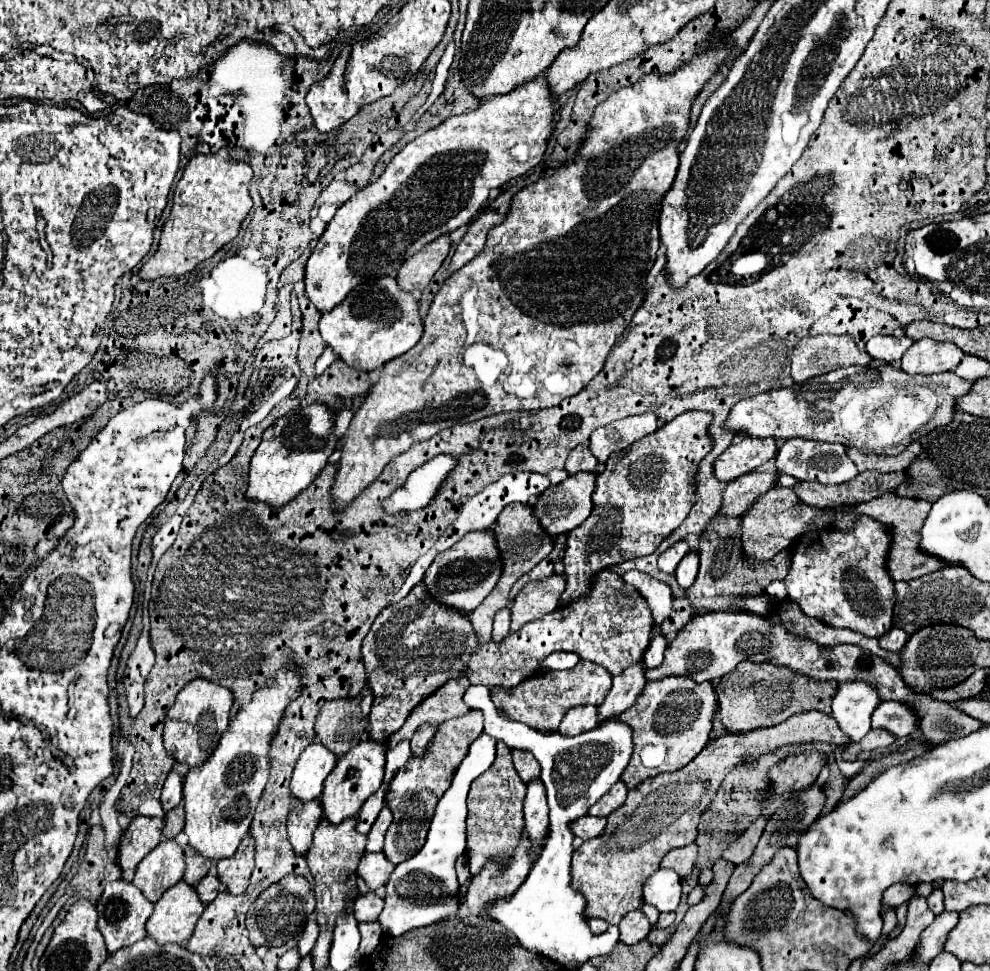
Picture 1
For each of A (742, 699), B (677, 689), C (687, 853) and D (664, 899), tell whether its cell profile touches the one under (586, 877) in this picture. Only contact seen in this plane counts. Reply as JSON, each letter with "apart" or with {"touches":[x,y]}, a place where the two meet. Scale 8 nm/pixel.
{"A":{"touches":[781,722]},"B":{"touches":[674,770]},"C":{"touches":[673,848]},"D":{"touches":[644,882]}}

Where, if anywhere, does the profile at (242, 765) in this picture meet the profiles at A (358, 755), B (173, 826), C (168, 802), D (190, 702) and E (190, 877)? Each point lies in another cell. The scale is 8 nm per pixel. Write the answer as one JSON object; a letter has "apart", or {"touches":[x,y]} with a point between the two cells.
{"A":"apart","B":{"touches":[184,815]},"C":{"touches":[182,789]},"D":{"touches":[215,746]},"E":{"touches":[199,852]}}

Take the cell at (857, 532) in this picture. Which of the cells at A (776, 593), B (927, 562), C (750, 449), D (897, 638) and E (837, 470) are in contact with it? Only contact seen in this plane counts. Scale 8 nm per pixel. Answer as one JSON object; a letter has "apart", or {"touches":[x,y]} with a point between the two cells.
{"A":{"touches":[785,588]},"B":{"touches":[853,522]},"C":"apart","D":{"touches":[886,632]},"E":"apart"}

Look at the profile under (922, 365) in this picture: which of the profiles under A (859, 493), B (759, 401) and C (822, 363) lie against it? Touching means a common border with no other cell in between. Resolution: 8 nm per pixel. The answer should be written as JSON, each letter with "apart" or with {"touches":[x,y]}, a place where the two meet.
{"A":"apart","B":{"touches":[925,373]},"C":"apart"}

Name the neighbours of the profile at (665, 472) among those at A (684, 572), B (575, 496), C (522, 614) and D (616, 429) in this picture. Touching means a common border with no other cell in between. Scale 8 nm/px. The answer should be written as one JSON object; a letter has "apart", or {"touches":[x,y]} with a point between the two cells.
{"A":"apart","B":{"touches":[592,508]},"C":{"touches":[564,588]},"D":{"touches":[633,443]}}

